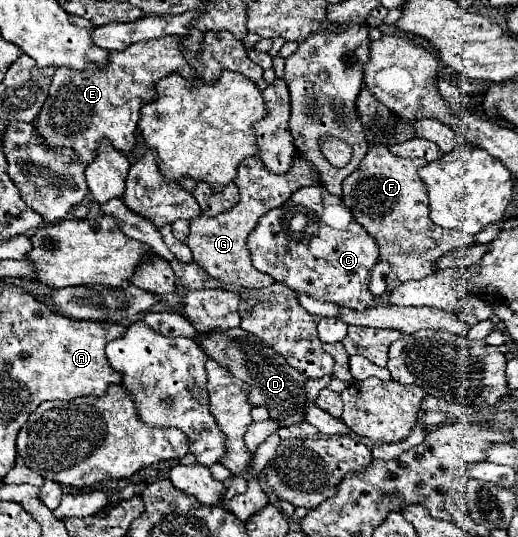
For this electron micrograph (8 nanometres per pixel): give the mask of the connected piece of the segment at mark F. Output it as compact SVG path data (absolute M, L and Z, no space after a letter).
M386 146L368 148L360 166L346 176L342 184L342 200L350 208L354 220L364 226L380 244L380 260L394 266L400 282L418 280L430 274L430 264L454 248L468 248L474 236L444 230L430 220L426 184L418 176L418 168L426 164L424 158L392 156Z

